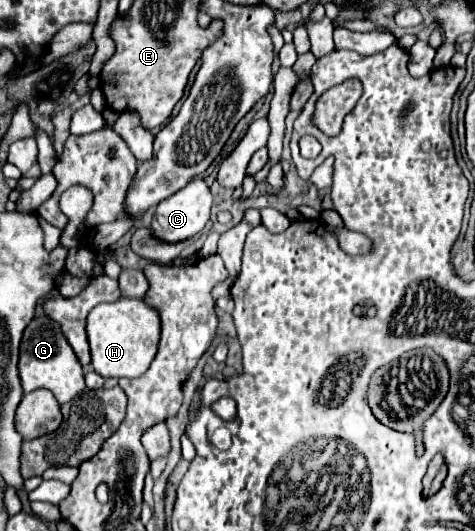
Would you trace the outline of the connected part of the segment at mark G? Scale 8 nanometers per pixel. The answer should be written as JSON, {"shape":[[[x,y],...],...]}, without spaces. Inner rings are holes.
{"shape":[[[38,316],[26,326],[22,342],[20,342],[18,374],[20,374],[20,384],[22,384],[24,392],[46,388],[54,394],[54,398],[60,404],[70,402],[78,392],[84,390],[82,366],[76,358],[74,350],[70,348],[68,340],[60,332],[60,326],[48,316]]]}

